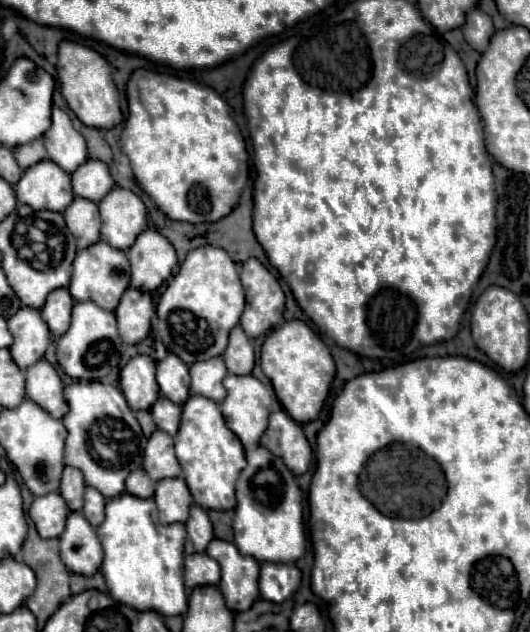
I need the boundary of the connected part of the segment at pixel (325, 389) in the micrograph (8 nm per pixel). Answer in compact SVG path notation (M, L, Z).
M287 320L267 336L261 348L261 368L265 376L271 378L281 406L295 418L295 422L305 424L319 416L335 376L335 362L329 348L305 322Z

